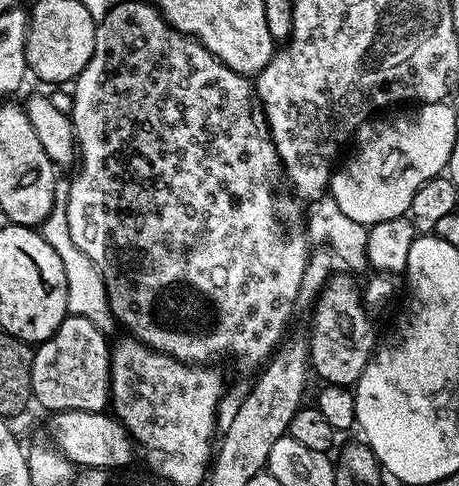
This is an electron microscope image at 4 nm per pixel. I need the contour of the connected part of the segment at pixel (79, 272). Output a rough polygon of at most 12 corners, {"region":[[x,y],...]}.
{"region":[[69,177],[40,226],[68,281],[67,313],[107,336],[116,328],[104,280],[72,240]]}

